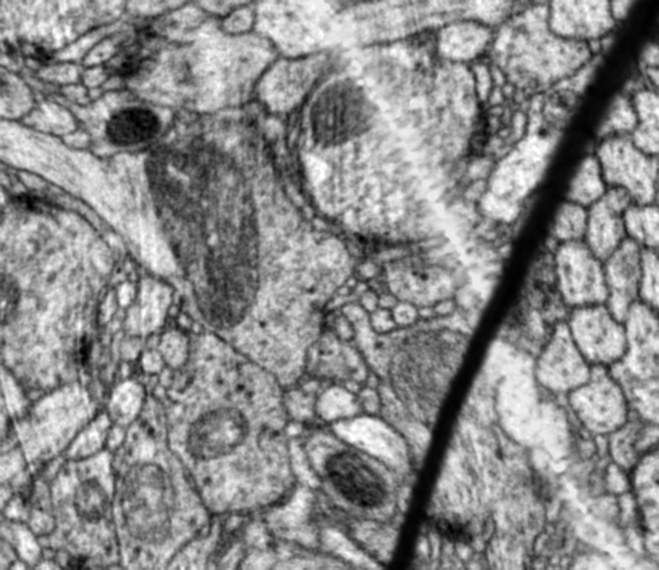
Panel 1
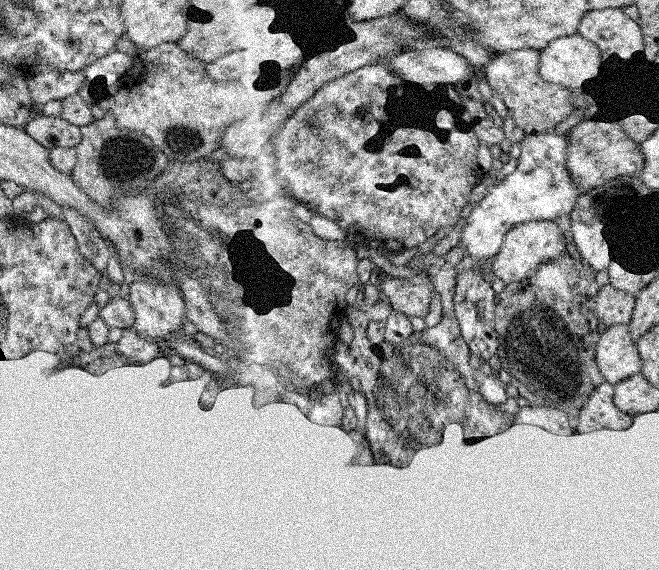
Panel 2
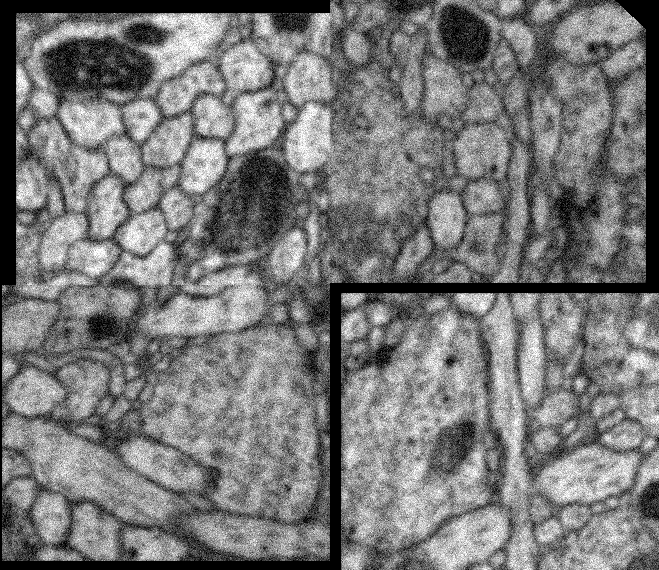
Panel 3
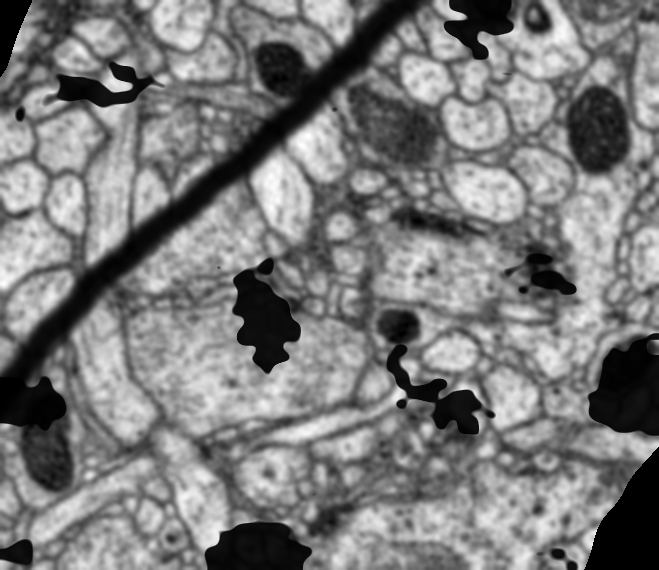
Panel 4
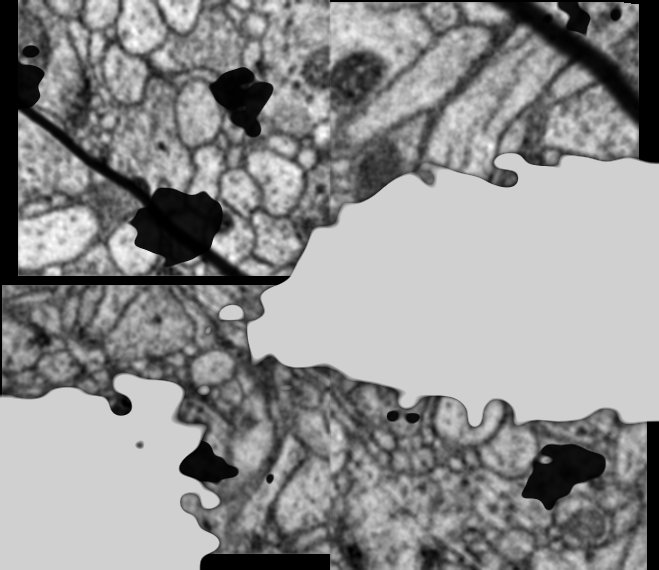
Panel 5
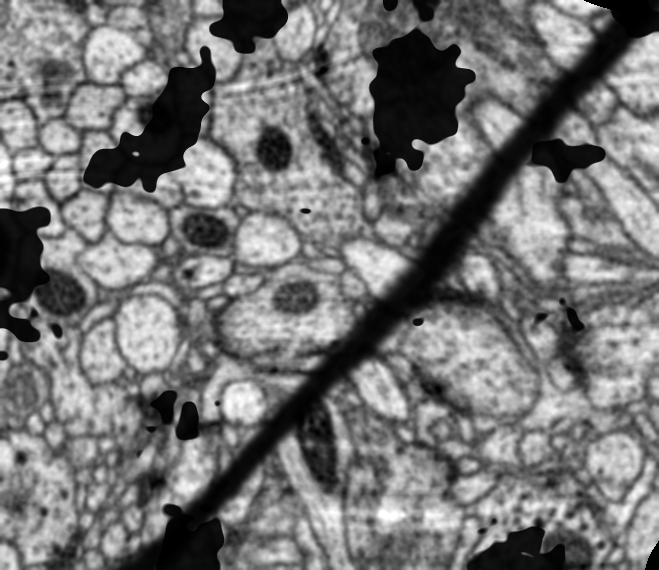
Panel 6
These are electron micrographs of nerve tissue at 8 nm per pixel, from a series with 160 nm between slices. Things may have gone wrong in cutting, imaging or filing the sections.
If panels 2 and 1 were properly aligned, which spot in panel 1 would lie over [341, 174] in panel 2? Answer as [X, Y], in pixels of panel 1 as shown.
[346, 175]

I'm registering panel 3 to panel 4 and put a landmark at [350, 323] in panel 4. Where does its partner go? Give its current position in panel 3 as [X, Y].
[413, 313]

